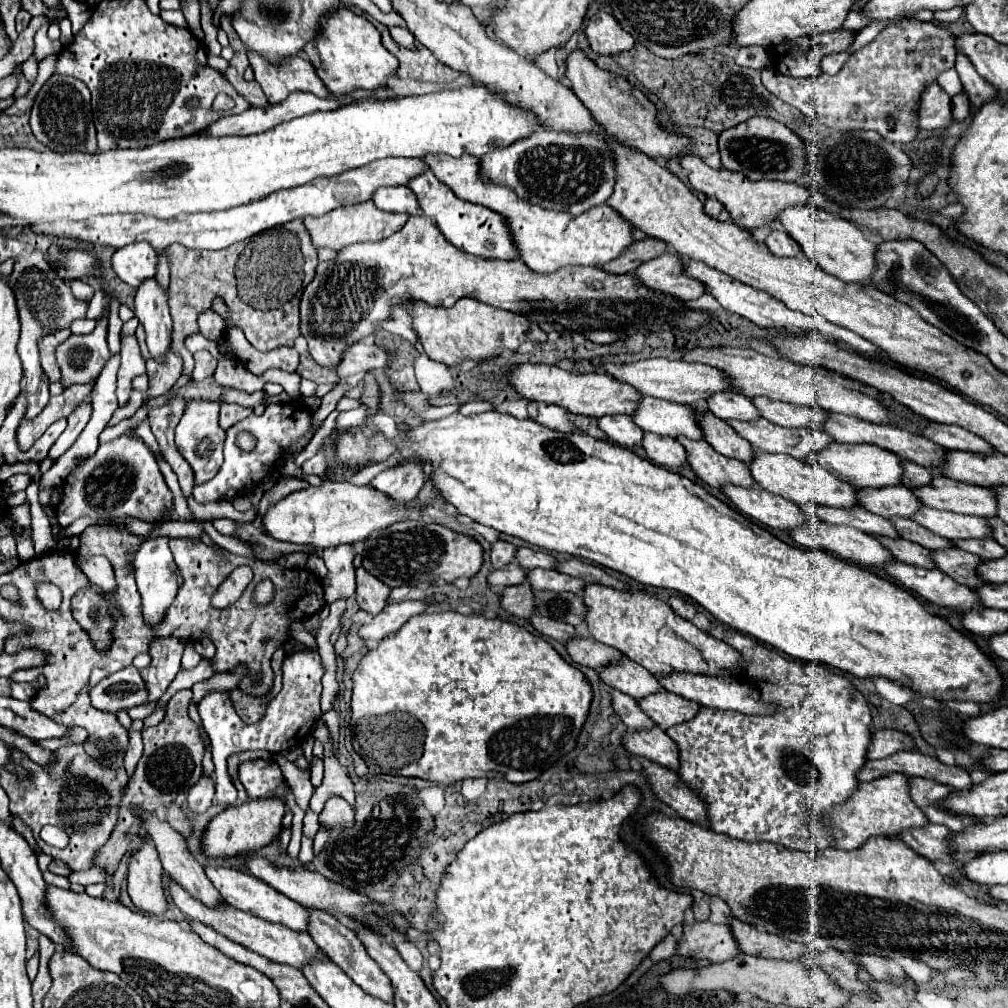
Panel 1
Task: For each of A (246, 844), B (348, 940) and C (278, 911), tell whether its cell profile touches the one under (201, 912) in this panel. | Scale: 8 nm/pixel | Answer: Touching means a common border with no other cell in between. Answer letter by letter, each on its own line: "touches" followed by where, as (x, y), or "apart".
A: apart
B: touches (316, 943)
C: touches (263, 918)

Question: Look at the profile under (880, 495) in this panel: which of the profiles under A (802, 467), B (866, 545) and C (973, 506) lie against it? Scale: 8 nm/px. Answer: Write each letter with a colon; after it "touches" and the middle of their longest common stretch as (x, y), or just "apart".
A: touches (856, 498)
B: apart
C: touches (916, 497)

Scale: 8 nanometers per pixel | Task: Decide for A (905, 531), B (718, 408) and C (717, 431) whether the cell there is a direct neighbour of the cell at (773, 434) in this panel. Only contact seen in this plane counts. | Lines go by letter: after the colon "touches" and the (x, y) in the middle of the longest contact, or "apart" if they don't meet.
A: apart
B: touches (743, 420)
C: touches (741, 436)

